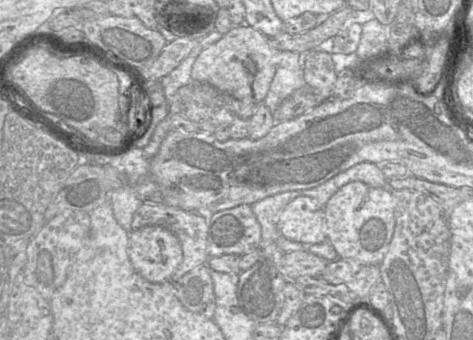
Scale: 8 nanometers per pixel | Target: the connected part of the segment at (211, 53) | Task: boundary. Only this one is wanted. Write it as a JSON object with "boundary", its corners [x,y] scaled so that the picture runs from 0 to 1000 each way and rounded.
{"boundary":[[[493,74],[467,115],[438,135],[414,171],[404,232],[440,244],[516,303],[552,306],[584,209],[584,150],[571,112],[526,74]]]}

